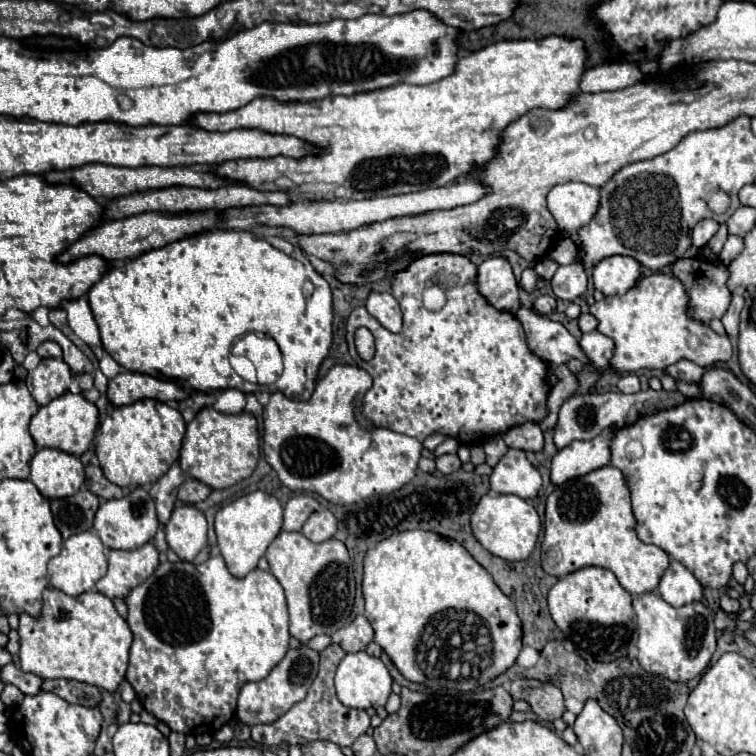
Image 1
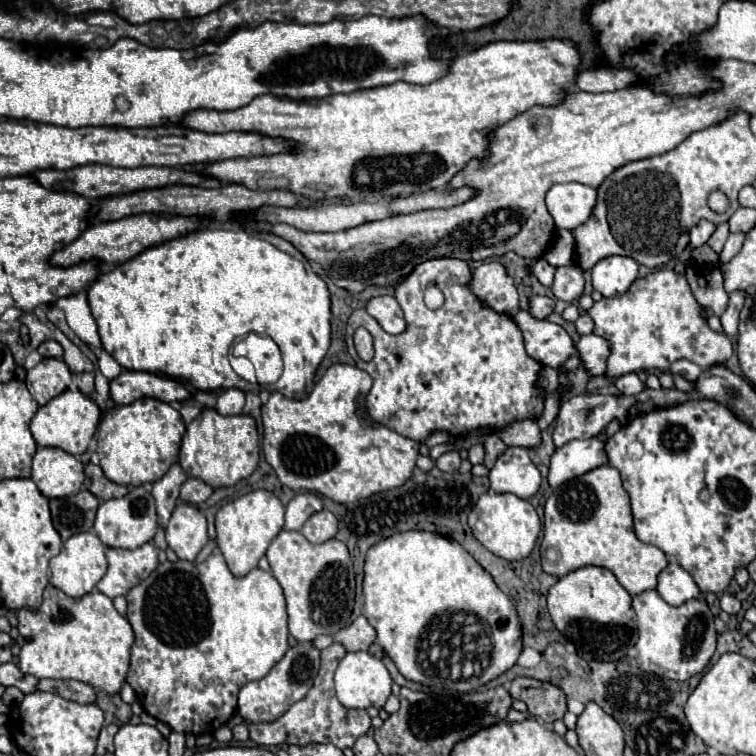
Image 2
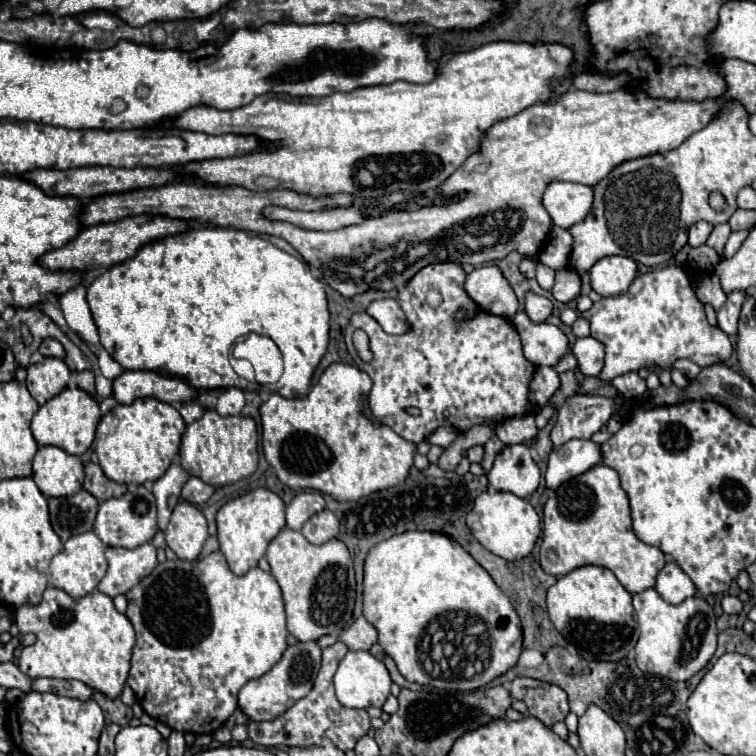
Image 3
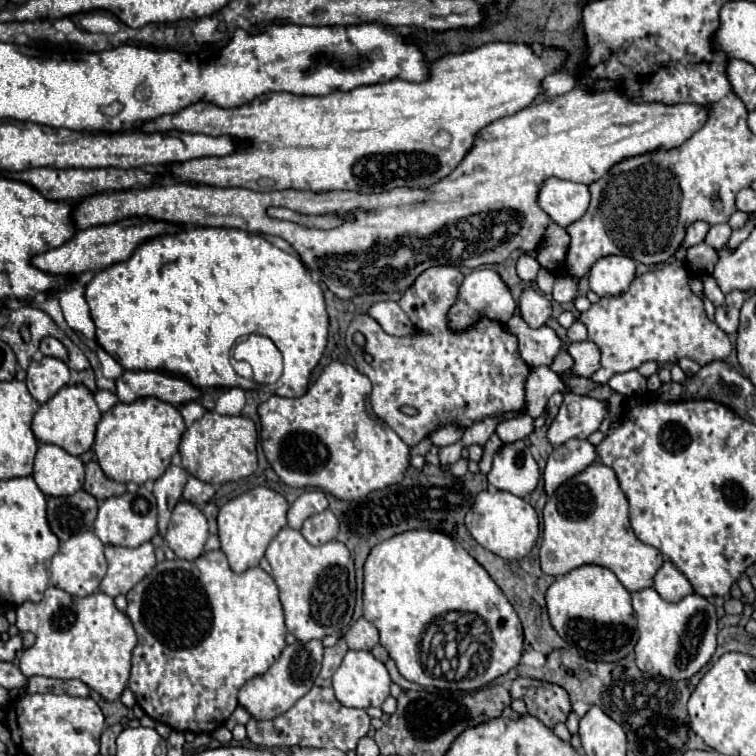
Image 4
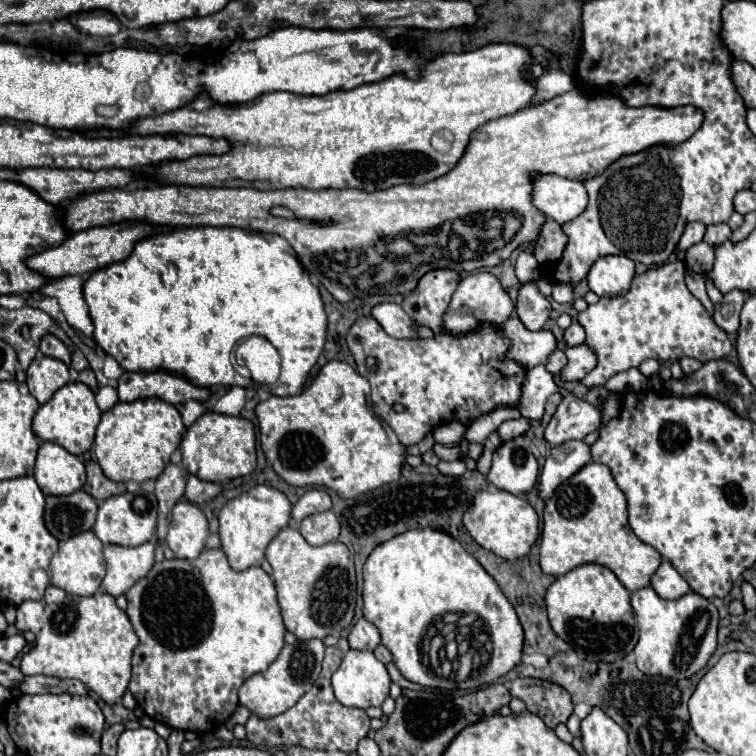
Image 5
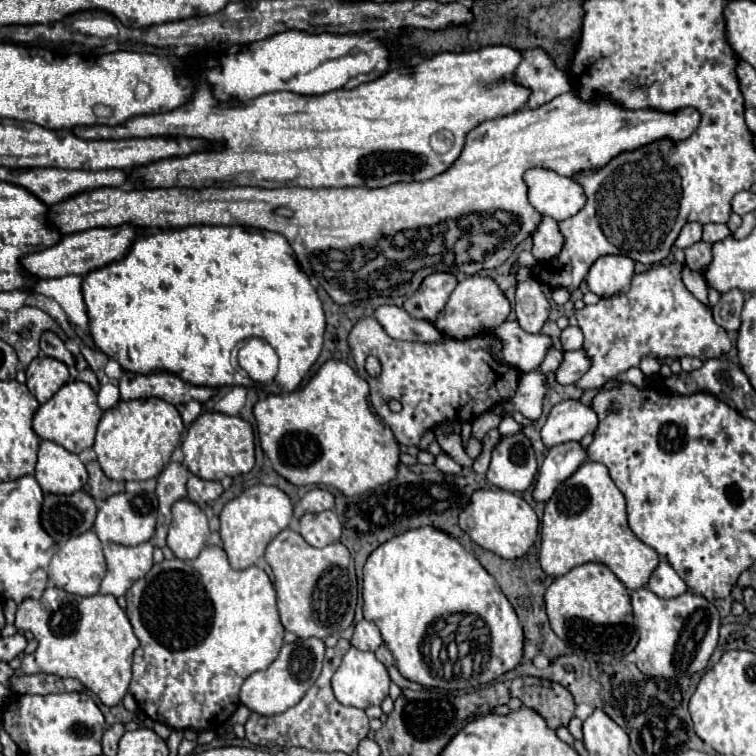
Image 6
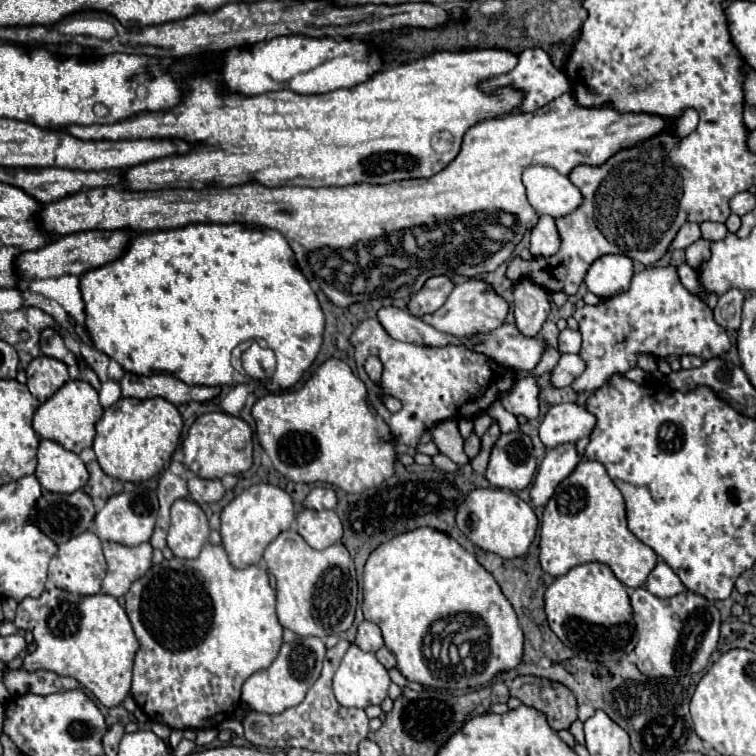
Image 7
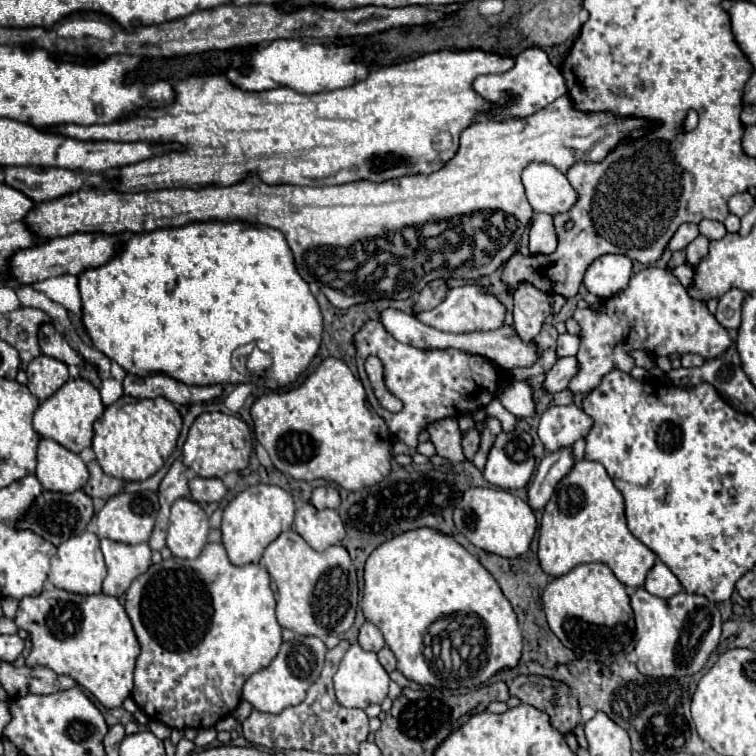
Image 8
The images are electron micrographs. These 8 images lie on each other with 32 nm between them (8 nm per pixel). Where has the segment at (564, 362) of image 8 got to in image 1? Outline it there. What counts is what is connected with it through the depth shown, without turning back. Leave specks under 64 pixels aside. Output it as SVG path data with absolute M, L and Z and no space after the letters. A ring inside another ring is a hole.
M600 332L584 334L580 340L580 348L584 348L584 354L588 356L588 366L592 366L598 374L604 374L608 370L608 360L614 350L614 344L608 336Z

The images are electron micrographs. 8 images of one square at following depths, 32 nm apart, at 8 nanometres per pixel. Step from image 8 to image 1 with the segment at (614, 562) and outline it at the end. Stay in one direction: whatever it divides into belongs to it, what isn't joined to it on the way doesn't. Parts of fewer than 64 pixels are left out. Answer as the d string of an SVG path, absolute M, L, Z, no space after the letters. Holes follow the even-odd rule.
M614 466L592 470L556 486L546 500L544 542L540 546L544 572L562 578L584 566L600 566L612 570L630 594L656 590L670 560L658 546L644 544L636 536L634 524L630 492L622 472Z

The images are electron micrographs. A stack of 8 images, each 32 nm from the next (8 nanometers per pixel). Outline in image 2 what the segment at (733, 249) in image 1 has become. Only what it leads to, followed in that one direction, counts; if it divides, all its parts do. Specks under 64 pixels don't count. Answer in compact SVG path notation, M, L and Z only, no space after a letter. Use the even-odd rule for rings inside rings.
M736 232L736 234L730 234L726 244L724 244L724 250L720 254L720 262L728 262L732 256L736 256L742 248L742 242L744 242L746 234L744 232Z

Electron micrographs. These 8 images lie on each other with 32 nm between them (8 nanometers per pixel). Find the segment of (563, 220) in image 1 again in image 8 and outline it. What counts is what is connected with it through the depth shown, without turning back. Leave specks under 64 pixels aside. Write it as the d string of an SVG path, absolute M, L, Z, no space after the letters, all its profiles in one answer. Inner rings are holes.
M528 164L522 172L522 184L534 212L568 212L576 202L576 190L558 168L552 168L552 164Z

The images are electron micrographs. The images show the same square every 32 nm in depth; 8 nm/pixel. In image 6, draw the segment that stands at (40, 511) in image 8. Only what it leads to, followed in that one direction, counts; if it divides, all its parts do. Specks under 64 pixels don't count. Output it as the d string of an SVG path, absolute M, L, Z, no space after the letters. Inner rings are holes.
M78 490L70 496L66 494L44 494L40 522L42 528L58 544L70 540L92 528L96 518L96 506L90 494Z

